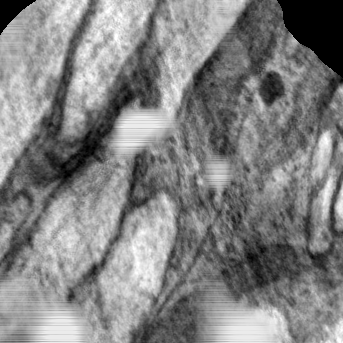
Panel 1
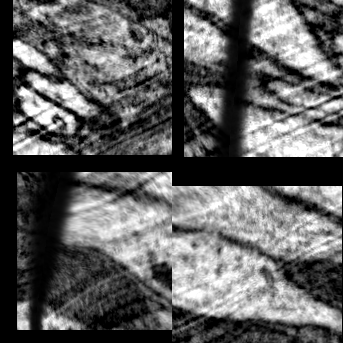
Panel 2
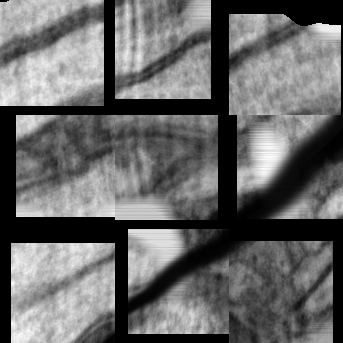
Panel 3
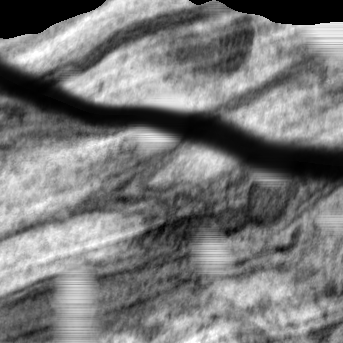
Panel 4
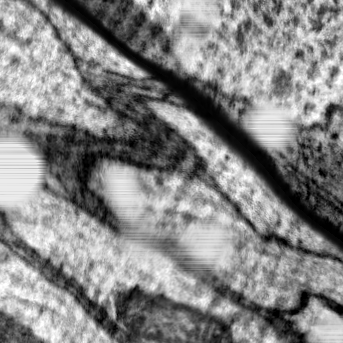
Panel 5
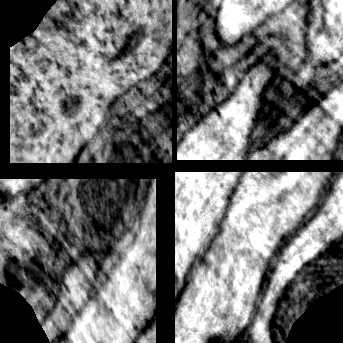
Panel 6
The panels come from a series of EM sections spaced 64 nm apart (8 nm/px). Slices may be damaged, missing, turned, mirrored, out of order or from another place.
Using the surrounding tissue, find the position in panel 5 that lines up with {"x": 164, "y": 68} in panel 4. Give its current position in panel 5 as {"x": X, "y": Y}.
{"x": 132, "y": 295}

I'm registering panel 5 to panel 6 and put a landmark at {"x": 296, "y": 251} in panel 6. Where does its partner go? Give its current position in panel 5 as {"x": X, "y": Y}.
{"x": 162, "y": 265}

